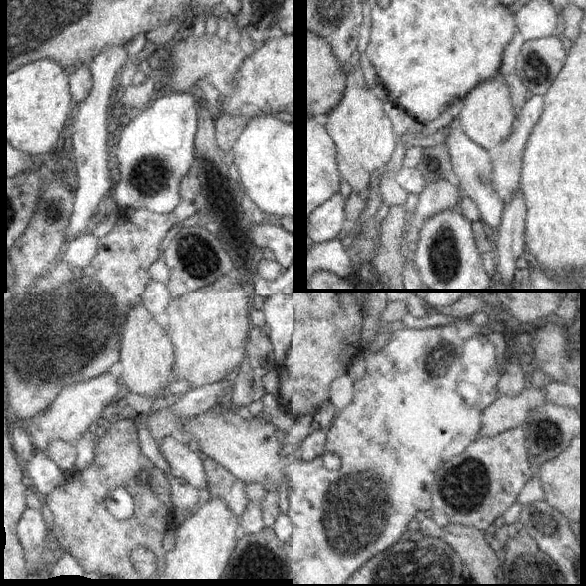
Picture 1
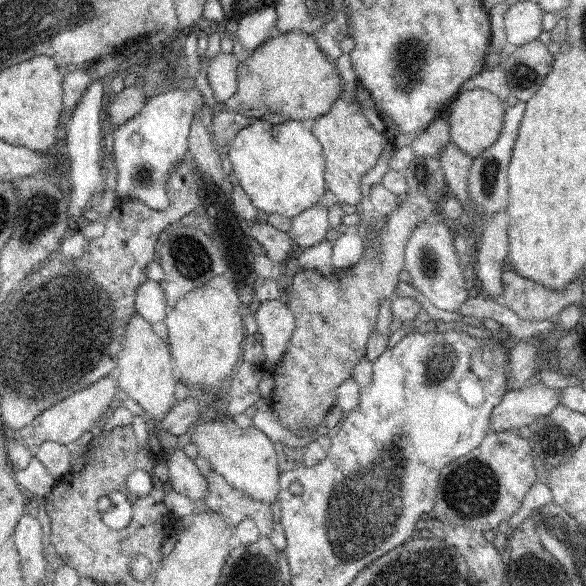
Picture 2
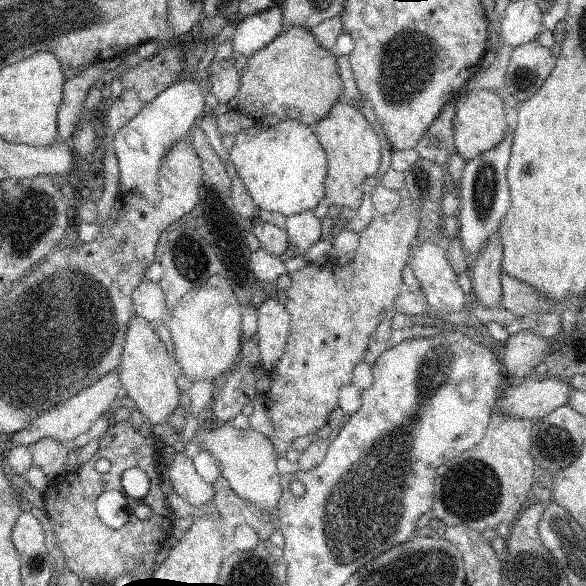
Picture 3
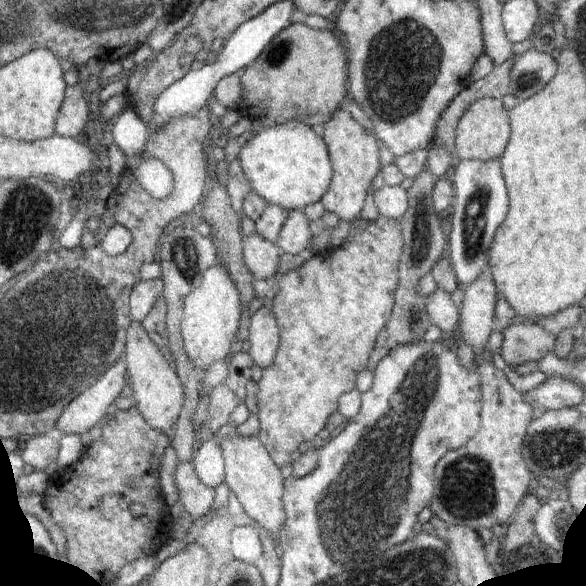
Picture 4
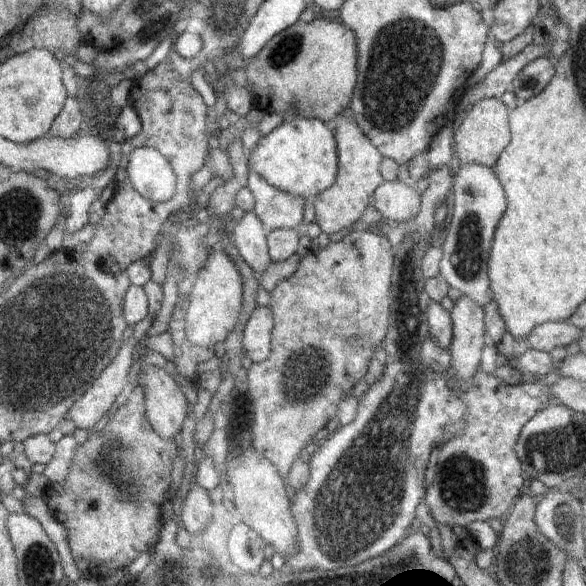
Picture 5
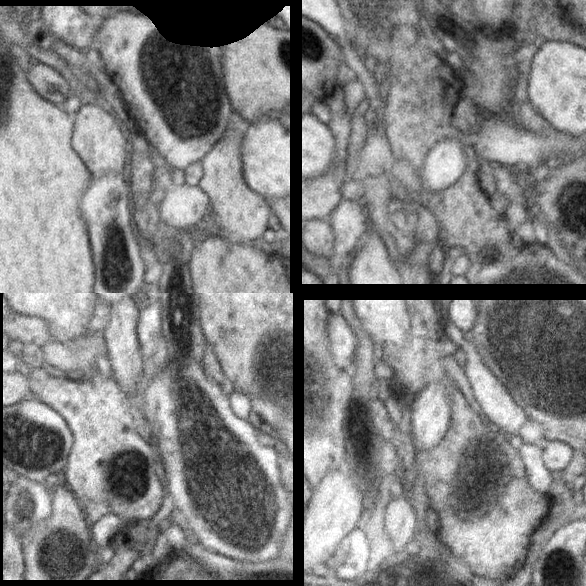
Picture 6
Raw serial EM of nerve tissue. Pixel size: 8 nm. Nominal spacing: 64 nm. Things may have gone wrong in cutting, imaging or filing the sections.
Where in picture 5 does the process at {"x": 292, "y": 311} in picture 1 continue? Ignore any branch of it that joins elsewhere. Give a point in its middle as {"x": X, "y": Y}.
{"x": 257, "y": 337}

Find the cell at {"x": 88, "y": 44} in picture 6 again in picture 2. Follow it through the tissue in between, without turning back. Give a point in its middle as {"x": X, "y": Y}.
{"x": 523, "y": 25}

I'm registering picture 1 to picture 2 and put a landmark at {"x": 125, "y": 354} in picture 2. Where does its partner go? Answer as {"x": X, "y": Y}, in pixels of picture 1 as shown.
{"x": 128, "y": 347}

